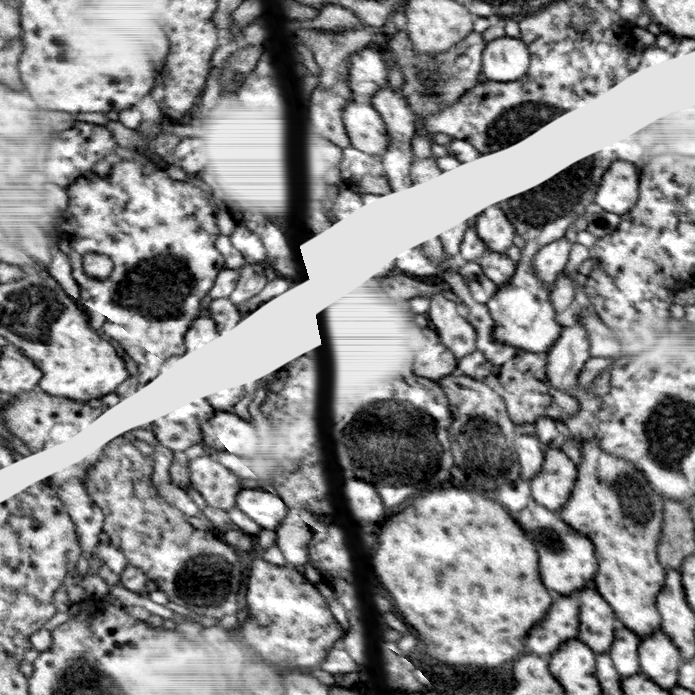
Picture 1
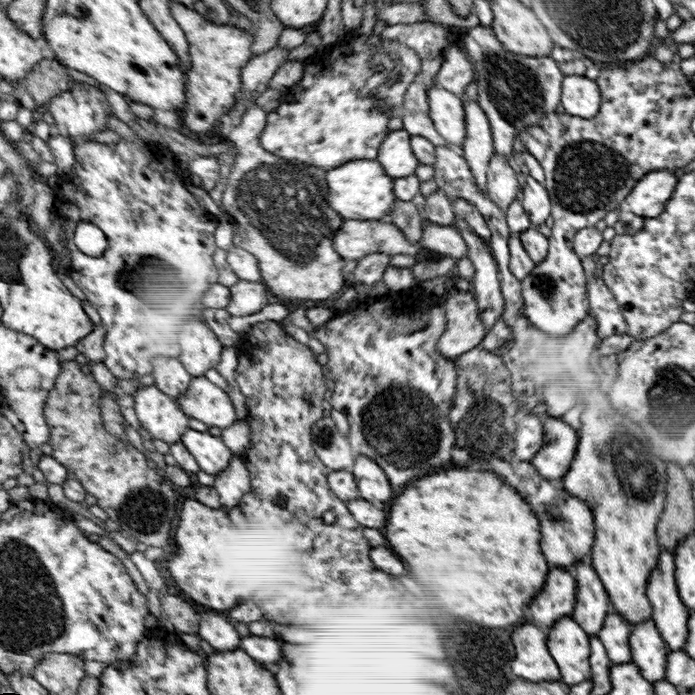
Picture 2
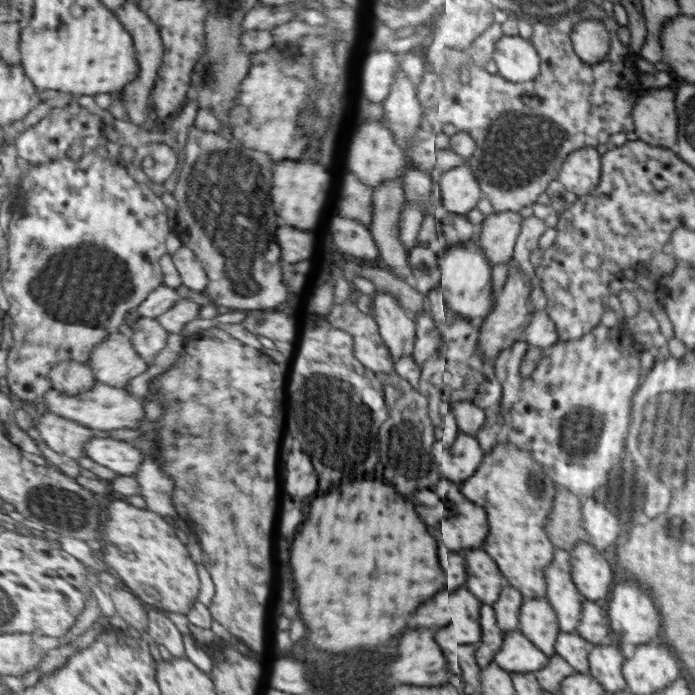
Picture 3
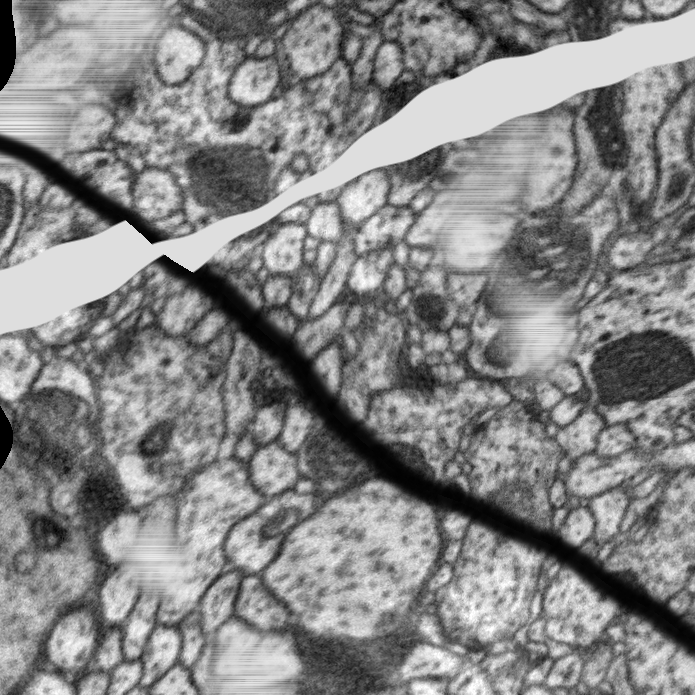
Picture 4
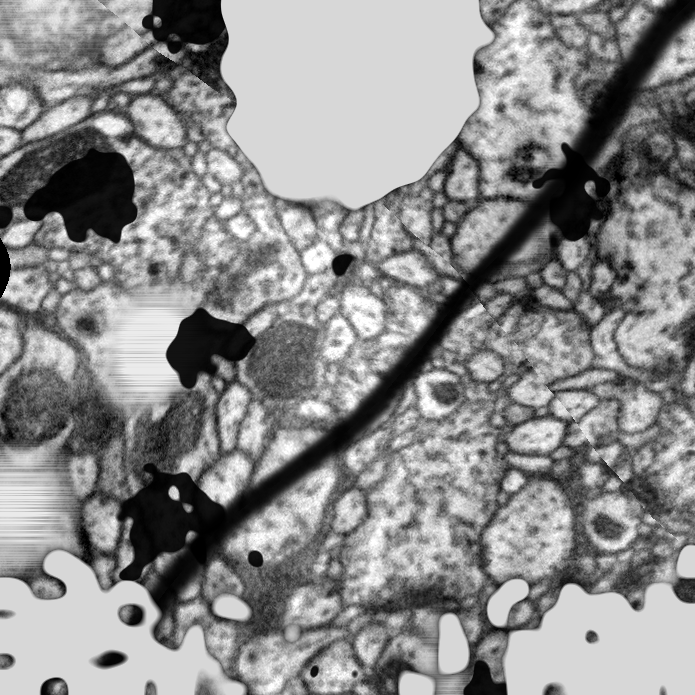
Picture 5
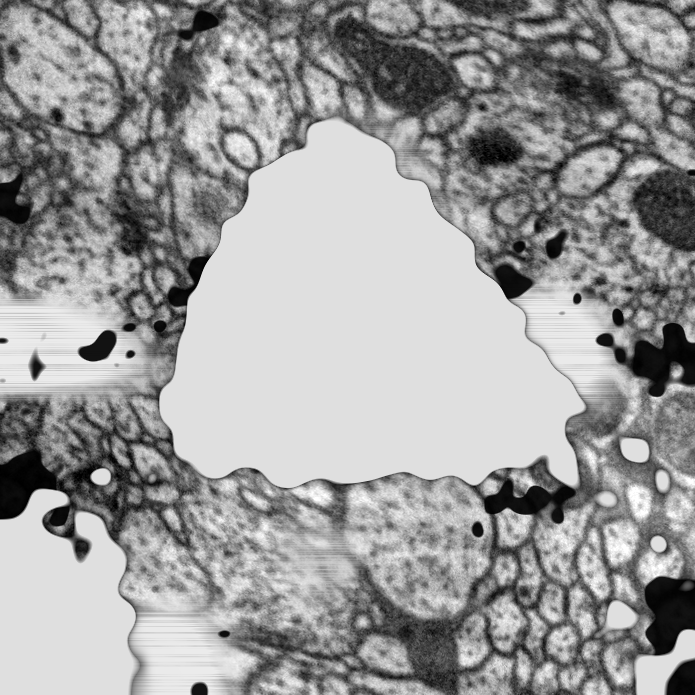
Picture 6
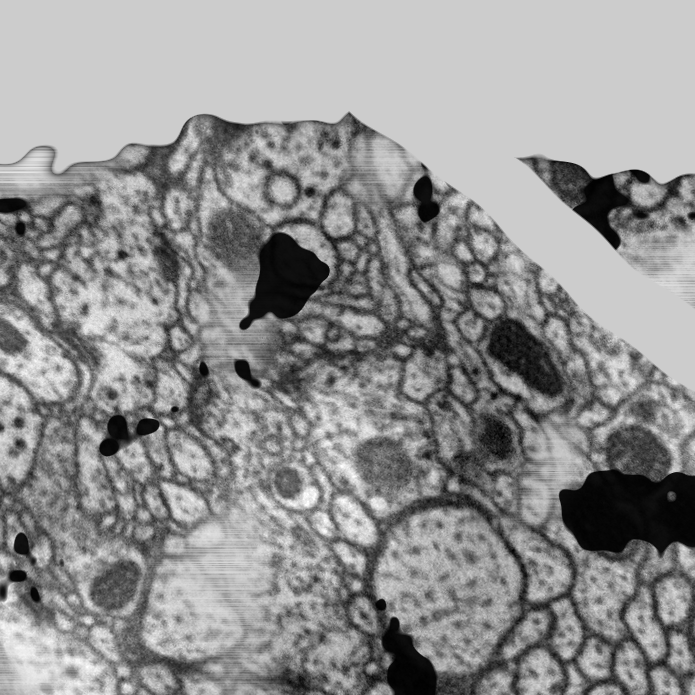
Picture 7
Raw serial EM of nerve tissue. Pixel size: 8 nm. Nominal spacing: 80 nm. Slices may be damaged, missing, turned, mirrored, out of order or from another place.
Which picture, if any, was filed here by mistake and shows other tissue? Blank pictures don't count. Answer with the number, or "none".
none

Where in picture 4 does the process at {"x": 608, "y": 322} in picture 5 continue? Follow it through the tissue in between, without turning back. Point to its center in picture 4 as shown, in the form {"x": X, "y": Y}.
{"x": 577, "y": 438}

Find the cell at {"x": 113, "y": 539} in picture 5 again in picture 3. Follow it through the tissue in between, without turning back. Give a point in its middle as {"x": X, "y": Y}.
{"x": 591, "y": 570}

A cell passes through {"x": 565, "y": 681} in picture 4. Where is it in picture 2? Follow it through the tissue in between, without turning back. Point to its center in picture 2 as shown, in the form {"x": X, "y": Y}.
{"x": 218, "y": 631}

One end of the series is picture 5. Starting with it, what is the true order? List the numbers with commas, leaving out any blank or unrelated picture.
5, 6, 7, 2, 1, 3, 4

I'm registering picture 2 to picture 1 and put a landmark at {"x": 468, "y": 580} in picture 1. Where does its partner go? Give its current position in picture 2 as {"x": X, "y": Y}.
{"x": 467, "y": 548}

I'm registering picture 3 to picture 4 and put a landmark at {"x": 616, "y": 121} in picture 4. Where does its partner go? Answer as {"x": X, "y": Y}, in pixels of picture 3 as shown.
{"x": 204, "y": 53}

